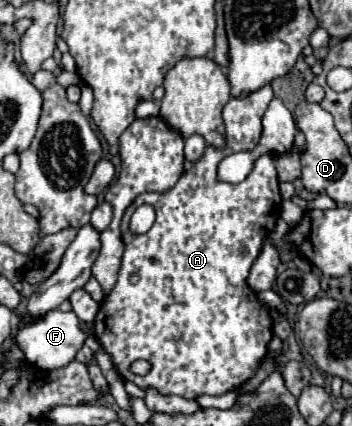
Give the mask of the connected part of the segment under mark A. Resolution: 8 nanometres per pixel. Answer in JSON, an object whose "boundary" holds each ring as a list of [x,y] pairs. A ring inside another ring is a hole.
{"boundary":[[[263,86],[243,98],[231,98],[223,108],[227,146],[217,150],[213,146],[205,148],[199,162],[187,170],[179,182],[167,192],[147,192],[133,200],[125,210],[121,222],[121,234],[125,242],[123,266],[119,280],[111,294],[101,302],[95,318],[95,336],[101,346],[109,352],[117,372],[135,382],[139,388],[157,388],[163,394],[177,394],[183,398],[197,398],[201,394],[225,394],[239,388],[259,364],[265,360],[269,340],[273,336],[273,320],[269,308],[257,300],[257,294],[247,286],[247,274],[261,252],[263,240],[275,228],[281,214],[281,194],[275,170],[275,158],[271,154],[259,156],[255,160],[253,172],[245,182],[229,184],[217,180],[217,166],[225,156],[241,150],[253,150],[261,138],[261,116],[273,98],[271,86]],[[151,204],[157,212],[155,224],[145,234],[133,234],[129,230],[129,218],[137,206]],[[131,276],[137,276],[137,282]],[[135,360],[147,360],[151,370],[145,376],[135,376],[131,364]]]}

